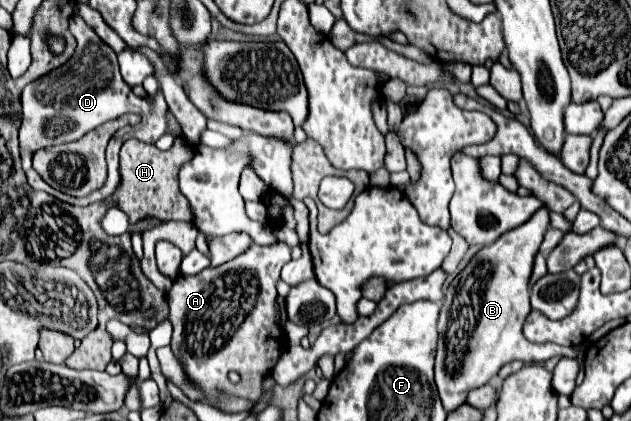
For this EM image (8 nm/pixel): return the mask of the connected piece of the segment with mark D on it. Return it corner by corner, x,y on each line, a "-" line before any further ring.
80,16
70,18
70,32
78,42
74,56
60,68
30,82
22,92
20,156
24,170
32,168
32,156
40,148
74,142
122,114
142,114
142,98
134,96
132,88
122,80
116,52

